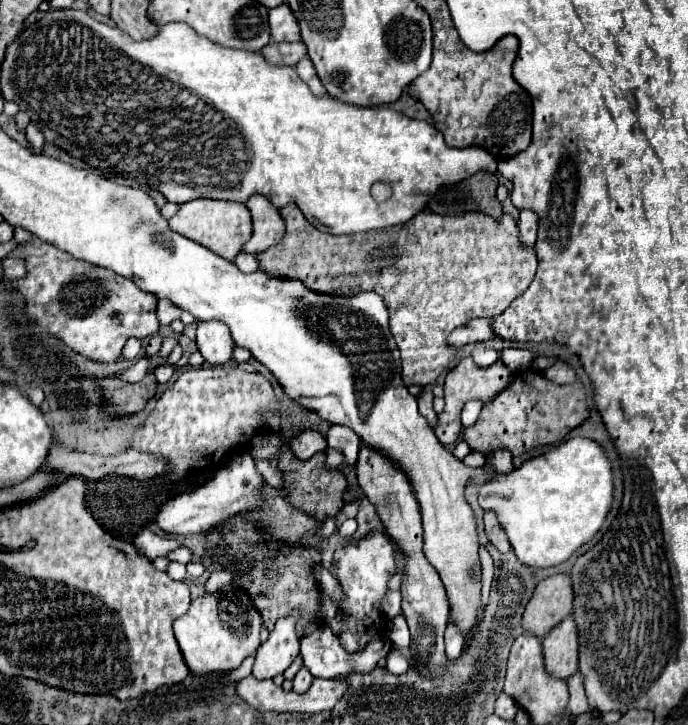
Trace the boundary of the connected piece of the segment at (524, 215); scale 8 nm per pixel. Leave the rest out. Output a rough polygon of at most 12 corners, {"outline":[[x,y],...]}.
{"outline":[[522,210],[518,218],[520,240],[534,246],[538,218],[532,210]]}

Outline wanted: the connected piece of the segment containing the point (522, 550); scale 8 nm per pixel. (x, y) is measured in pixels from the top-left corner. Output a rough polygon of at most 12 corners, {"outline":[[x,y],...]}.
{"outline":[[570,438],[480,486],[518,560],[548,568],[614,502],[596,440]]}

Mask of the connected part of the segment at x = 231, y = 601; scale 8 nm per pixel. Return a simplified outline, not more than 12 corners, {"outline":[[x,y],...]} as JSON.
{"outline":[[236,584],[176,618],[190,672],[230,672],[258,650],[260,612]]}

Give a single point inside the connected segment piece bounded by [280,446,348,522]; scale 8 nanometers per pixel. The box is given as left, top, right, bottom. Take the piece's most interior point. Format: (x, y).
(310, 486)

